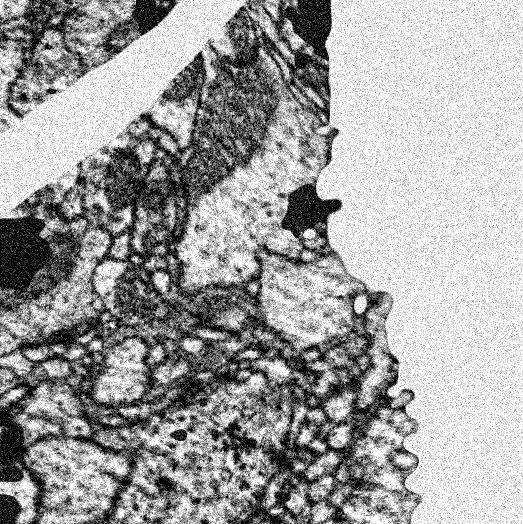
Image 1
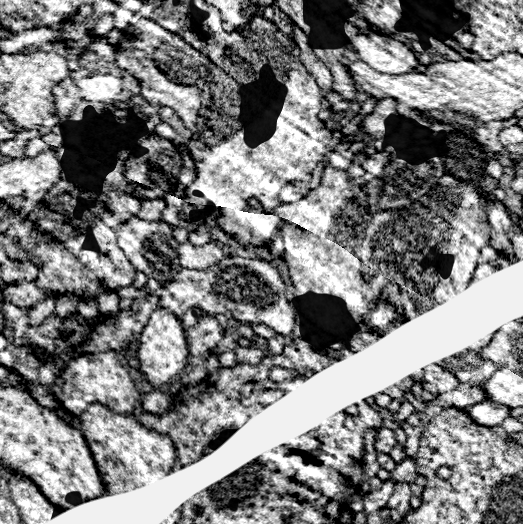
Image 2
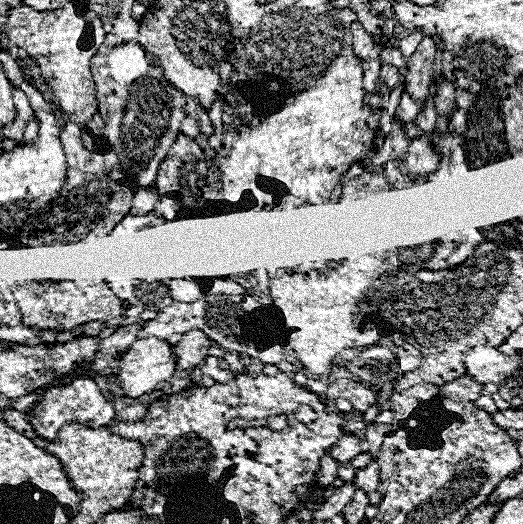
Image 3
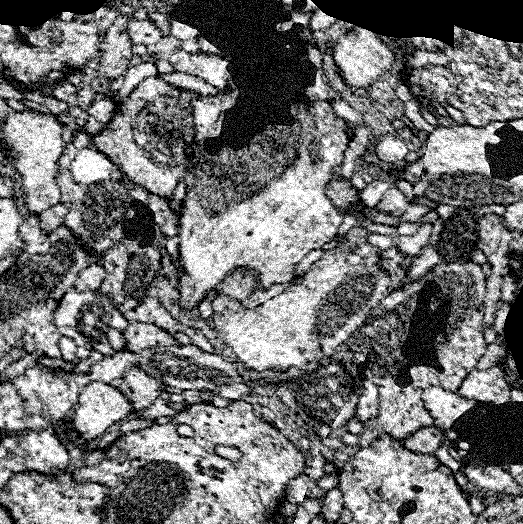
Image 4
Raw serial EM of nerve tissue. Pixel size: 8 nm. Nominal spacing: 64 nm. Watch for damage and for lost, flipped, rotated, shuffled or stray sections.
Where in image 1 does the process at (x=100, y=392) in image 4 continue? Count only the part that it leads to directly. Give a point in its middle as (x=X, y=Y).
(x=123, y=380)

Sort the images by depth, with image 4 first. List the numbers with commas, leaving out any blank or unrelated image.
4, 3, 2, 1

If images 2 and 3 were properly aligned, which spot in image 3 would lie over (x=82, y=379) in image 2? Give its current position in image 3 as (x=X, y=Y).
(x=53, y=408)

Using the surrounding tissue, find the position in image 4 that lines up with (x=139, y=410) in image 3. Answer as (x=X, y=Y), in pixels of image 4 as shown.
(x=93, y=457)

